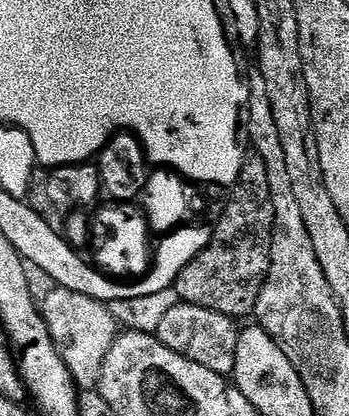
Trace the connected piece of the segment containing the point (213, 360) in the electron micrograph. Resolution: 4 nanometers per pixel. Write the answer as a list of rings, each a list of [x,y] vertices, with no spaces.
[[[181,303],[165,314],[156,336],[172,351],[192,359],[192,363],[200,363],[200,367],[208,367],[208,371],[216,371],[220,376],[229,378],[236,367],[239,332],[240,325],[235,318],[221,314],[219,311],[209,310],[208,307]]]

